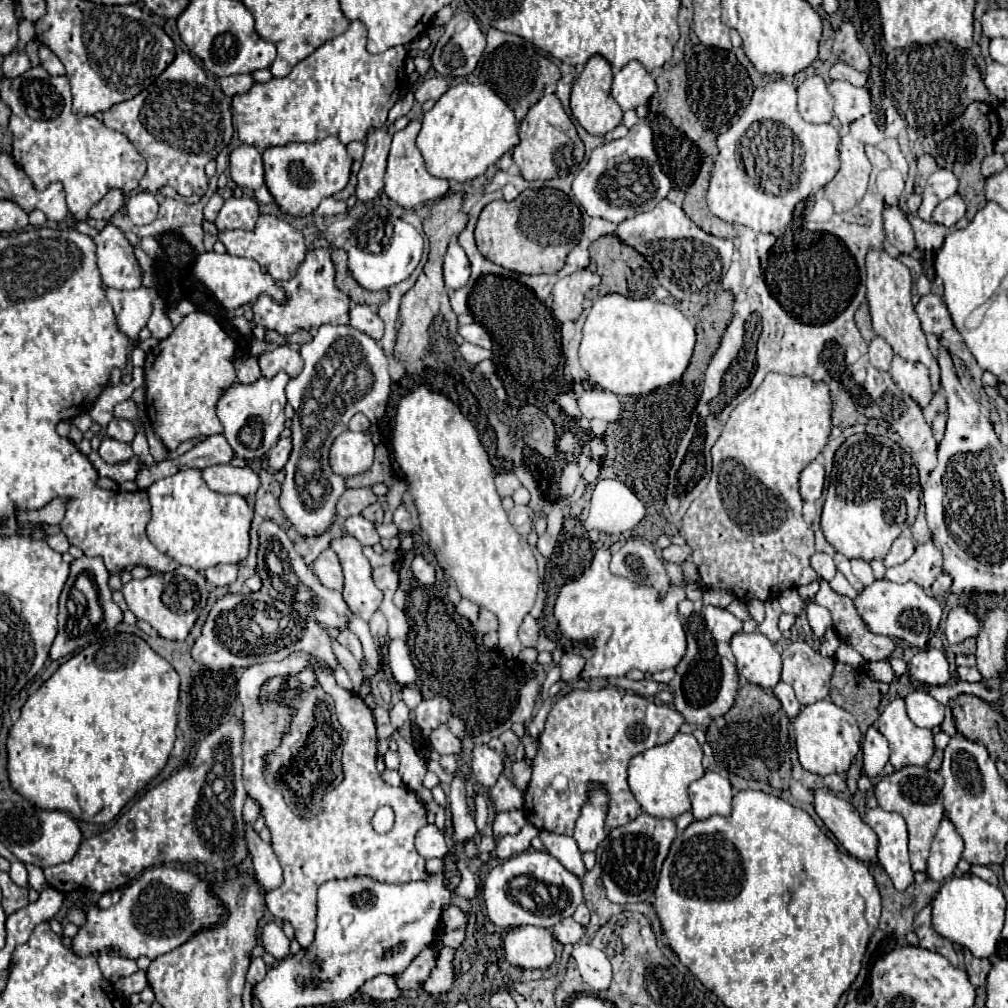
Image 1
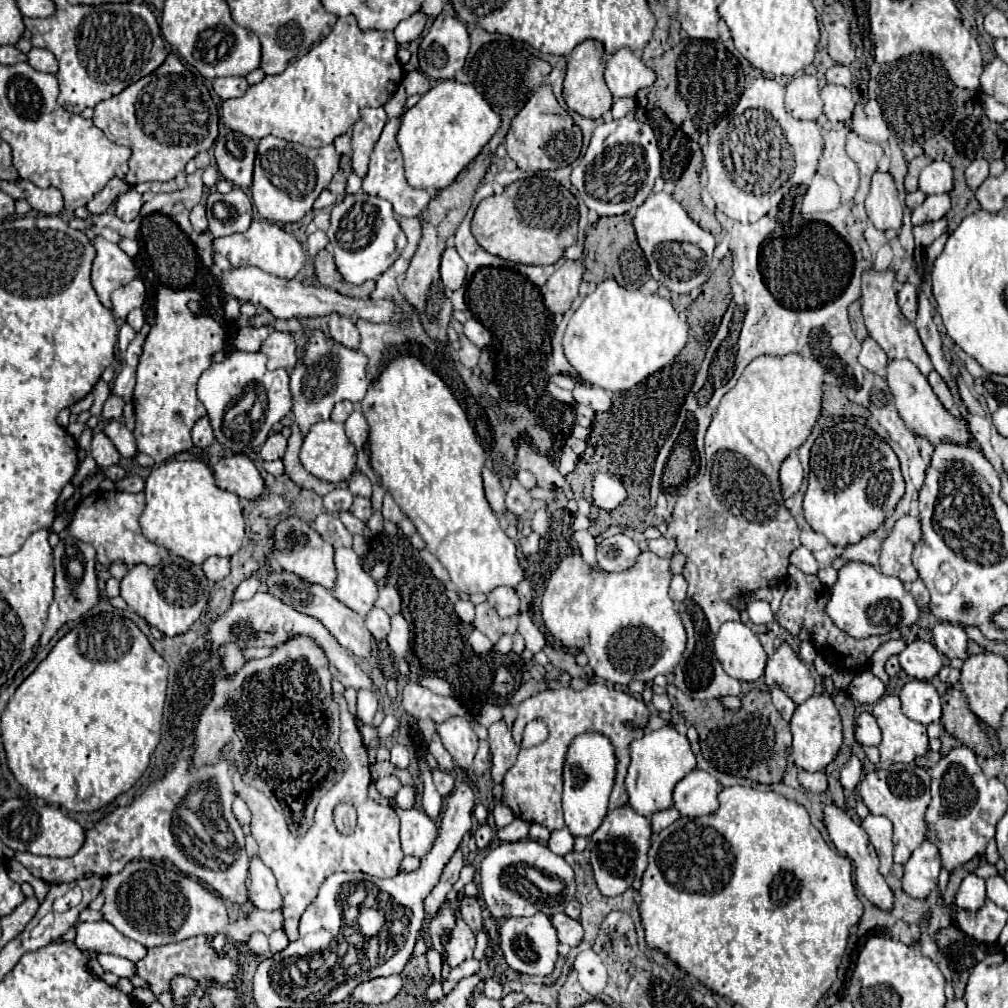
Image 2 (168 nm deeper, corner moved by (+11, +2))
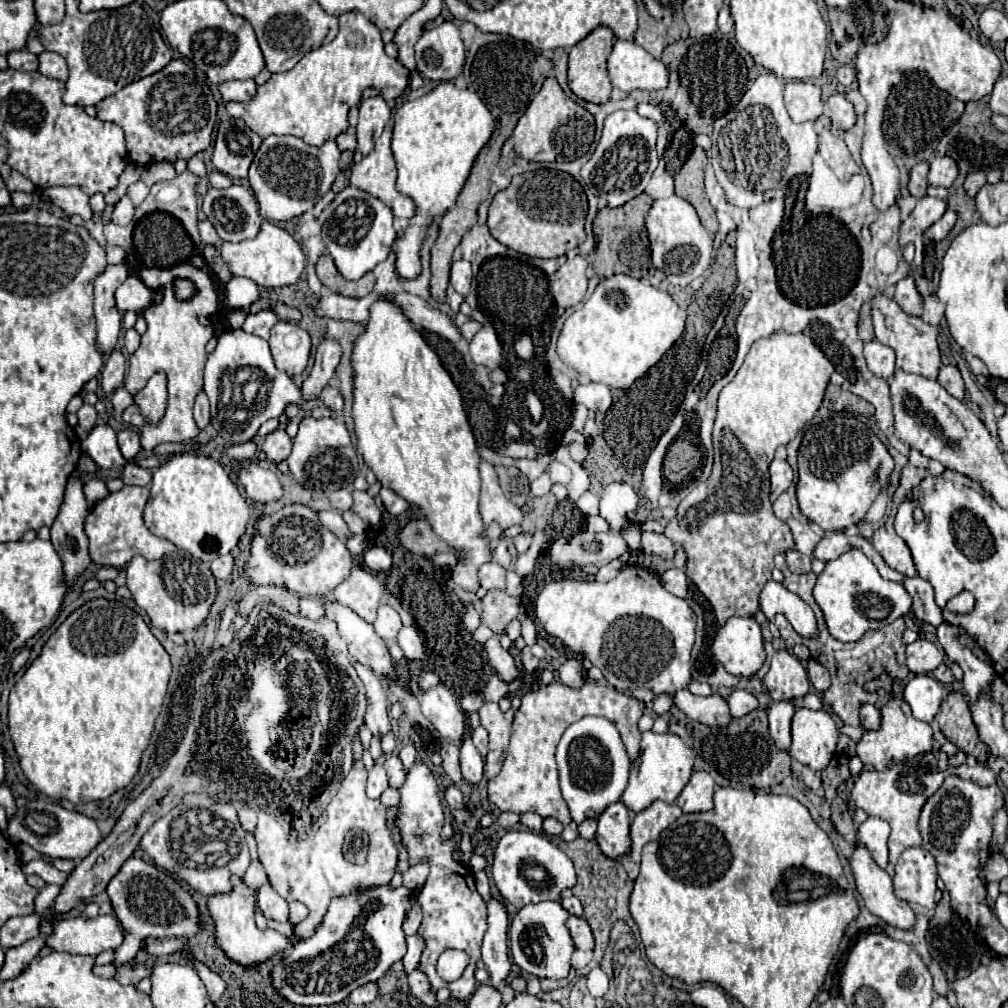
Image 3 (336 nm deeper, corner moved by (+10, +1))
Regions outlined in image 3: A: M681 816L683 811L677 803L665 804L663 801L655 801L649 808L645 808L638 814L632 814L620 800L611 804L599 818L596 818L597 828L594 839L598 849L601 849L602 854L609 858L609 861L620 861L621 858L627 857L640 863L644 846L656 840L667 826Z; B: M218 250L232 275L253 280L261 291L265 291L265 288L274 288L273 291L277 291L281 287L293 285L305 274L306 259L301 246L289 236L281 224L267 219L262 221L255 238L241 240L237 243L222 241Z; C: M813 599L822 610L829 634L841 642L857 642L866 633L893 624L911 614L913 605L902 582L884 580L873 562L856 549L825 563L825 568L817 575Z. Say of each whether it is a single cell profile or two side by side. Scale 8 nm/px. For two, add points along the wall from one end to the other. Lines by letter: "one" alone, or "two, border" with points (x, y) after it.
A: two, border (633, 814), (630, 823), (631, 849), (627, 856)
B: one
C: one

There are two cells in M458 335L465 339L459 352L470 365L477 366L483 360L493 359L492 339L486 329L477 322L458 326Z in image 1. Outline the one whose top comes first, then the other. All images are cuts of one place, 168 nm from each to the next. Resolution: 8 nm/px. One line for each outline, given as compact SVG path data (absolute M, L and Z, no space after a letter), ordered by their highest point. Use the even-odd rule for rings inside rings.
M477 322L458 326L458 335L461 335L465 342L472 343L476 347L492 350L492 339L489 332Z
M465 342L463 343L463 345L461 344L459 352L463 356L463 358L465 358L465 361L473 366L477 366L483 360L493 359L492 350L476 347L476 345L473 345L469 342Z

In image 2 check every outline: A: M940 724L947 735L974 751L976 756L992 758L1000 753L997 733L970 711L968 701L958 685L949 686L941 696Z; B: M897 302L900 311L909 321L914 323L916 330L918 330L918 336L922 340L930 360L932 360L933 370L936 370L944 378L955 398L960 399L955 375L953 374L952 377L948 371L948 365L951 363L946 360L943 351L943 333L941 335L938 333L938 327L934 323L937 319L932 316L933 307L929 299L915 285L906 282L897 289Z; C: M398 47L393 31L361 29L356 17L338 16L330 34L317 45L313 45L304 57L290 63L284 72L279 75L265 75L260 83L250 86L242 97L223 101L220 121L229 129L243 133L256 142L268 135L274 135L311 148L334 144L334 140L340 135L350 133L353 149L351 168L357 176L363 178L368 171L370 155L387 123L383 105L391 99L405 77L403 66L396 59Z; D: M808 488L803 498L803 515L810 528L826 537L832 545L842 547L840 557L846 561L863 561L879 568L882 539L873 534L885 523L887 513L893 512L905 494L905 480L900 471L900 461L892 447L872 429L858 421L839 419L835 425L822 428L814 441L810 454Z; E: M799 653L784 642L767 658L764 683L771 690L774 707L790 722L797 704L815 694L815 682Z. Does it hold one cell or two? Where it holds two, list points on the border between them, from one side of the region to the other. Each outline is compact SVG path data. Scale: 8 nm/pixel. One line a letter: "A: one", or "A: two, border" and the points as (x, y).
A: one
B: two, border (919, 290), (917, 293), (916, 315), (913, 322)
C: two, border (382, 106), (364, 106), (358, 112), (358, 118), (353, 124), (350, 133)
D: two, border (872, 534), (869, 533), (854, 543), (846, 544), (842, 547)
E: two, border (771, 690), (778, 686), (797, 703)

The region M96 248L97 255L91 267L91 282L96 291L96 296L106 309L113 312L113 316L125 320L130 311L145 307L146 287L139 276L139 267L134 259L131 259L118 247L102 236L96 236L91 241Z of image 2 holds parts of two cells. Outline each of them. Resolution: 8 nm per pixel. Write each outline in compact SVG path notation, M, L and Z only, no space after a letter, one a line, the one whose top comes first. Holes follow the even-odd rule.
M102 236L91 241L97 255L91 267L91 282L100 303L112 310L111 293L139 276L139 267L118 247Z
M138 276L111 293L113 316L125 320L133 309L145 307L146 287L142 279Z

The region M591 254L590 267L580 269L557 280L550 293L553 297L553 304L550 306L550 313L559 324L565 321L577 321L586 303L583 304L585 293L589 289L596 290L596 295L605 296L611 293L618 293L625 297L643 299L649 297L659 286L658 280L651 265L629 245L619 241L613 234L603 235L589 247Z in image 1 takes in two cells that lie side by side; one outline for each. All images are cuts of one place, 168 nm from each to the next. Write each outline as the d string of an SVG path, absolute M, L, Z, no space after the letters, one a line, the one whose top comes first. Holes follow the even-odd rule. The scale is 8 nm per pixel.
M613 234L603 235L589 247L591 254L590 271L600 277L600 285L596 289L596 295L605 296L618 293L625 297L643 299L649 297L659 286L658 280L651 265L629 245L619 241Z
M590 268L580 269L557 280L550 293L553 304L550 313L559 324L565 321L577 321L586 303L583 304L585 293L589 289L595 291L600 285L600 277Z

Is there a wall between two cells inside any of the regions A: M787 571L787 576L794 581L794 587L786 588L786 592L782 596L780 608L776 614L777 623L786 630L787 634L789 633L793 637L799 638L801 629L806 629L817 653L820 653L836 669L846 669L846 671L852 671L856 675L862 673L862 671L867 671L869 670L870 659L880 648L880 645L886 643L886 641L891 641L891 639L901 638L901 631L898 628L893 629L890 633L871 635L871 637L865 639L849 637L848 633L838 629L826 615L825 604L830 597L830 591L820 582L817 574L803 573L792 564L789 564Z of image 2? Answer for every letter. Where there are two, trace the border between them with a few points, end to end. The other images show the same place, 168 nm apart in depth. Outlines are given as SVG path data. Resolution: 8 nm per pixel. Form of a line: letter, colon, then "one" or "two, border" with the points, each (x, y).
A: one

